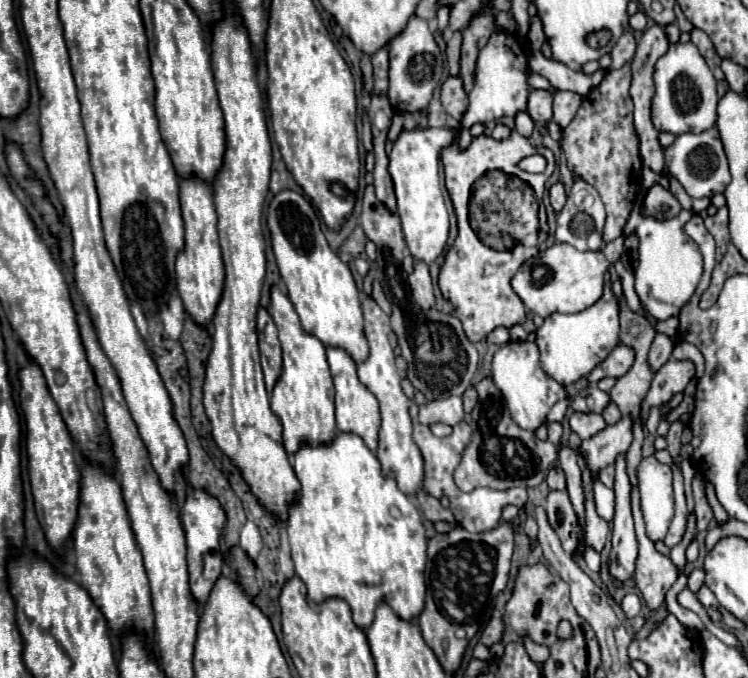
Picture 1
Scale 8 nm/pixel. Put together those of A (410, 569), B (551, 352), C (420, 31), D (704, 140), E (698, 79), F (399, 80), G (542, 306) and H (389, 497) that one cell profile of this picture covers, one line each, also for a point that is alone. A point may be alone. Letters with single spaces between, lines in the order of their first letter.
A H
B
C F
D
E
G

